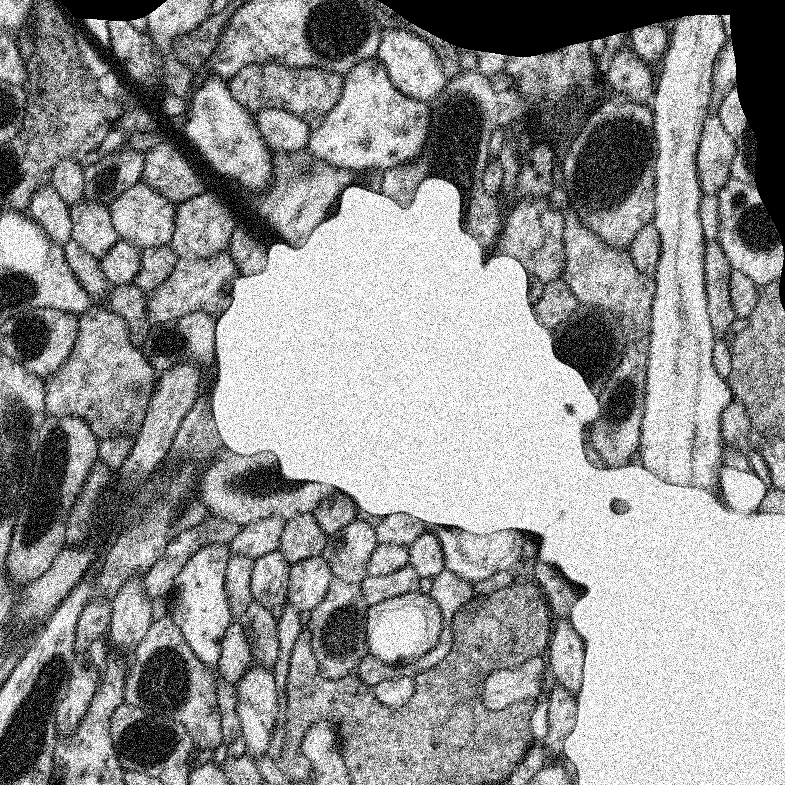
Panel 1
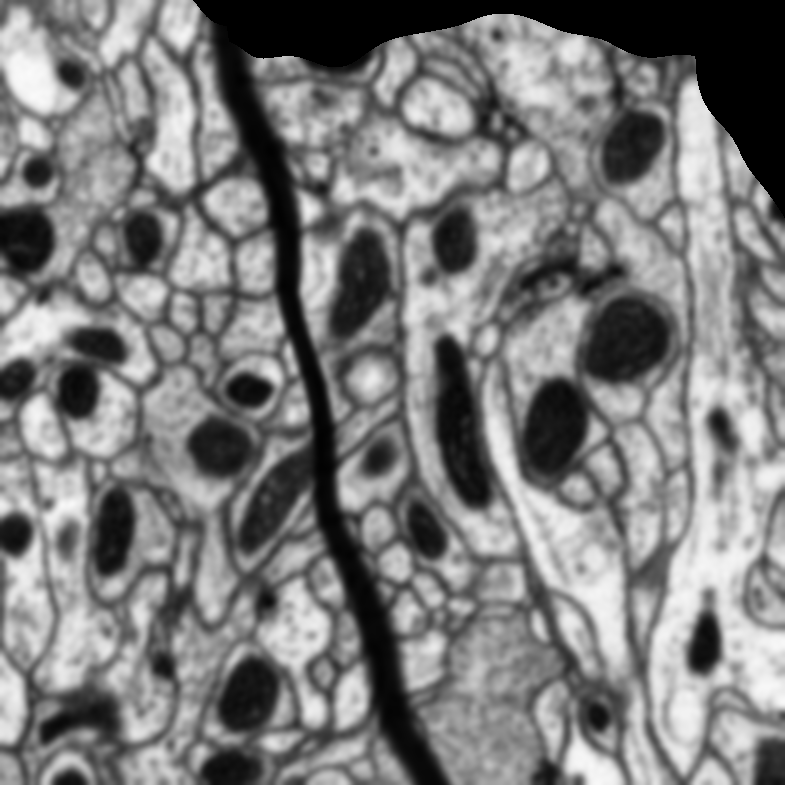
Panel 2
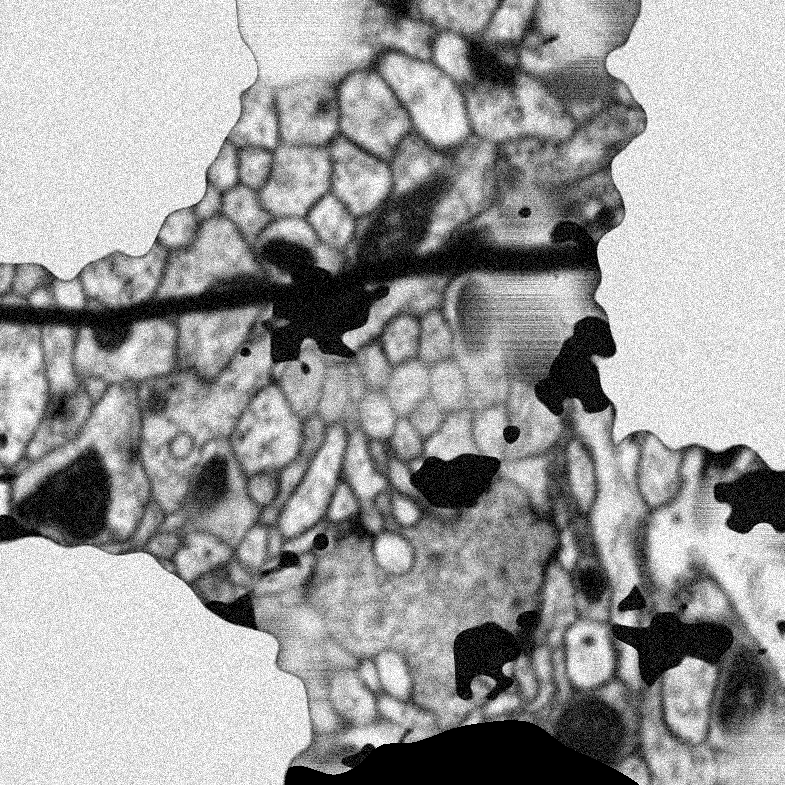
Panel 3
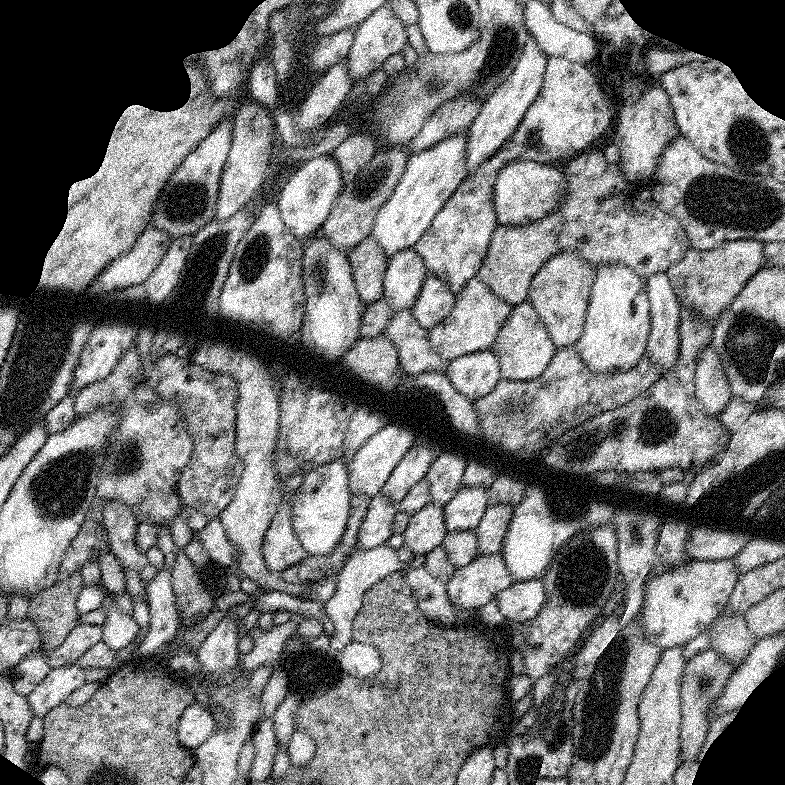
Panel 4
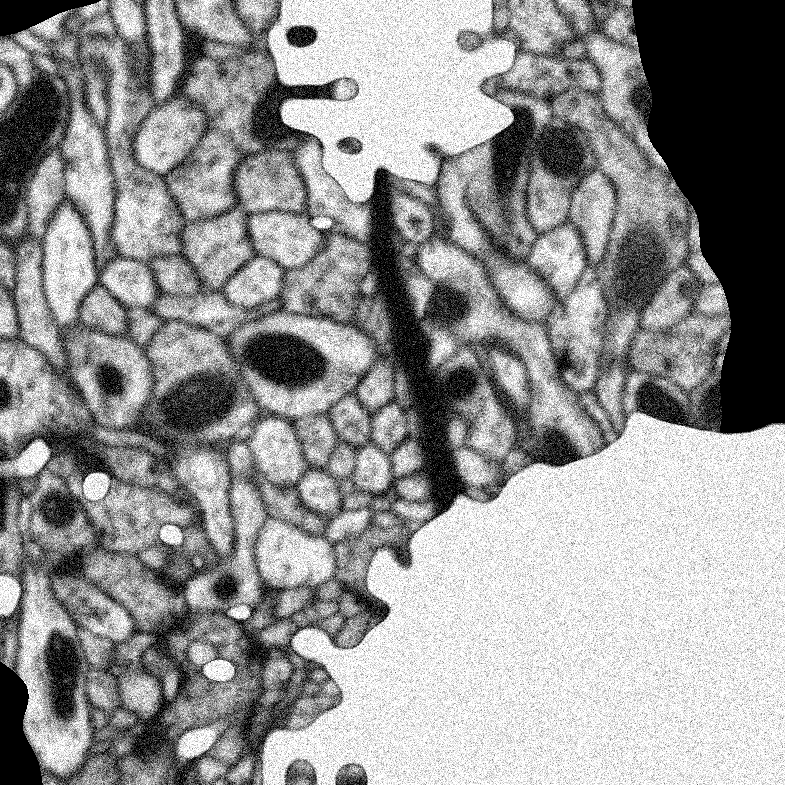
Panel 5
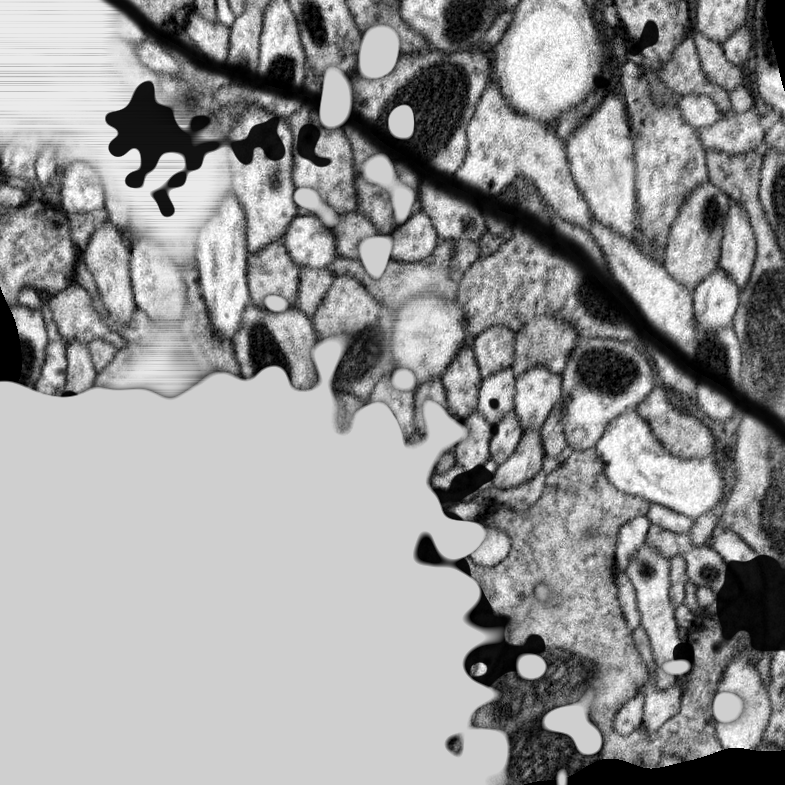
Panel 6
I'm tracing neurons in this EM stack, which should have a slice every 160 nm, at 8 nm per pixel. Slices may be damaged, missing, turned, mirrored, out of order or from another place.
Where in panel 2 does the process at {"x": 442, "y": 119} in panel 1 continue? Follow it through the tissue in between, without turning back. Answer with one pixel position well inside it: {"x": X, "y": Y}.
{"x": 457, "y": 260}

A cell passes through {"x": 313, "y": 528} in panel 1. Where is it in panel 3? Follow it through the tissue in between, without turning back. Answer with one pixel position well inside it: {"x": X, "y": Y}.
{"x": 376, "y": 372}

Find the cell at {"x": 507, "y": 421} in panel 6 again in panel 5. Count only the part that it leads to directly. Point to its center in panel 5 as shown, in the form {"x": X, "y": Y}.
{"x": 410, "y": 458}

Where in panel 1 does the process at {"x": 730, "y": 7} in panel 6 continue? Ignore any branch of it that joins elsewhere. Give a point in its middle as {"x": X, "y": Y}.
{"x": 609, "y": 175}

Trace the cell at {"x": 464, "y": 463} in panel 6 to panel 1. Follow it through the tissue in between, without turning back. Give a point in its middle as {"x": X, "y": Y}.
{"x": 310, "y": 581}

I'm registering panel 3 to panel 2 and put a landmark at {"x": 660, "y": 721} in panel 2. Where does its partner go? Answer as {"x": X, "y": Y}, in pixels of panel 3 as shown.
{"x": 645, "y": 613}

